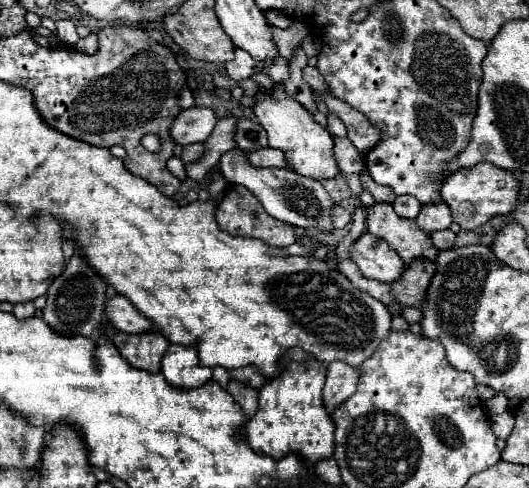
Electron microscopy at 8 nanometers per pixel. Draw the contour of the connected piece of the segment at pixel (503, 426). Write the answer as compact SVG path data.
M505 411L501 415L493 415L491 417L491 431L495 437L499 439L505 439L513 429L513 413Z

